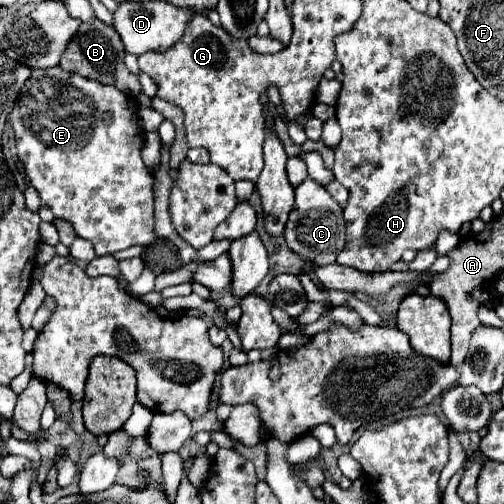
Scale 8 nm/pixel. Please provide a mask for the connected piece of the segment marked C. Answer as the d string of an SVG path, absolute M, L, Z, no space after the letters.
M305 179L295 187L295 205L289 213L285 225L285 241L289 249L299 253L303 259L313 261L315 265L331 265L345 245L345 219L341 207L331 199L325 187L319 187L313 179Z

